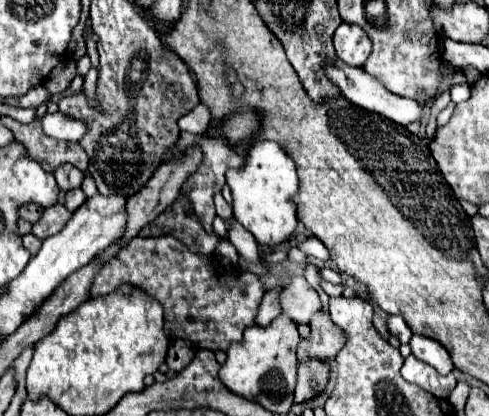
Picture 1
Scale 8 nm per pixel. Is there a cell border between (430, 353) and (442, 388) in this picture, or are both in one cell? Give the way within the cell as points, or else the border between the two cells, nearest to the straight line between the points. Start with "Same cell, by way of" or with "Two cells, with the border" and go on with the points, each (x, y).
Two cells, with the border (412, 354), (418, 360), (433, 366), (440, 374), (448, 375), (450, 372), (453, 372)

